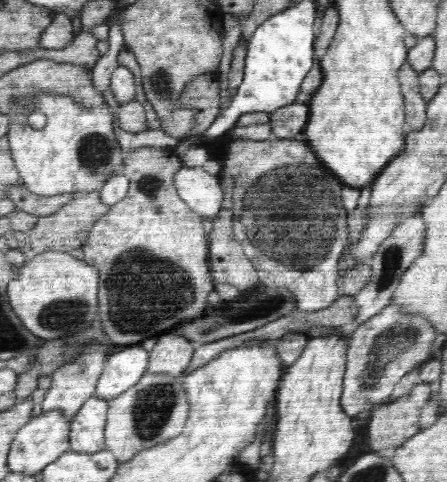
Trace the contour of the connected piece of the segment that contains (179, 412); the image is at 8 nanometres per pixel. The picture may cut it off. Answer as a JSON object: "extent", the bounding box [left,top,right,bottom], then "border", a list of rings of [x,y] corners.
{"extent":[104,372,189,462],"border":[[[145,372],[139,381],[117,395],[116,398],[108,400],[109,407],[107,412],[104,438],[106,448],[120,462],[130,461],[136,454],[143,450],[149,450],[156,445],[165,443],[173,437],[177,437],[183,431],[187,415],[189,413],[189,398],[183,387],[183,377],[171,376],[169,374],[150,374]]]}

